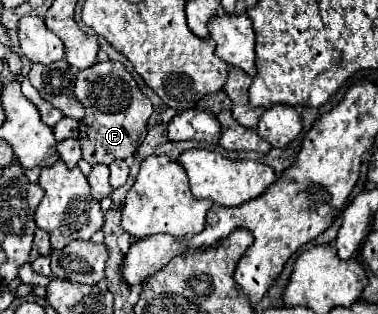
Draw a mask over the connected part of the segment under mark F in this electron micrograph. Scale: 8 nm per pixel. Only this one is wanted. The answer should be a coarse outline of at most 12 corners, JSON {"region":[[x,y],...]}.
{"region":[[123,63],[79,71],[83,159],[109,165],[143,143],[153,105]]}

